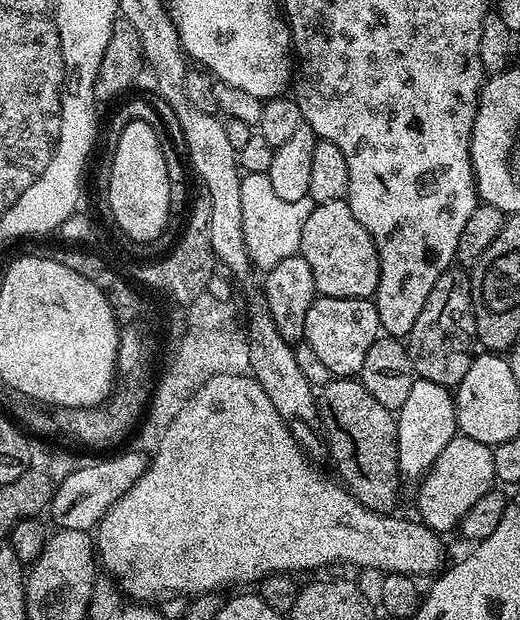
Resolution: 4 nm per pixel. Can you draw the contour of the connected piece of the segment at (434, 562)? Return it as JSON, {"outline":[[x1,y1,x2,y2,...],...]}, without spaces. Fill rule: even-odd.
{"outline":[[224,374,210,378,180,407,170,426,166,426,166,434,162,434,162,442,158,442,155,452,151,453,148,468,140,475,138,482,134,482,134,486,126,490,122,498,118,498,118,502,114,502,106,510,106,514,96,525,94,552,98,557,99,567,116,579,121,592,132,602,152,602,155,596,163,597,165,594,195,598,204,592,228,588,231,584,255,585,264,577,279,572,312,572,315,568,324,568,327,564,338,563,339,560,344,564,353,564,356,568,373,568,374,571,380,572,379,574,397,572,413,578,428,575,431,577,441,571,445,563,444,548,440,545,441,537,437,533,419,519,403,520,400,514,375,512,362,506,362,502,355,500,343,483,337,482,331,475,328,477,326,473,319,472,311,463,315,464,308,453,301,450,299,442,292,437,292,432,286,426,286,422,282,422,278,410,274,410,274,402,266,398,266,390,262,390,262,386,258,386,258,382,251,375]]}

